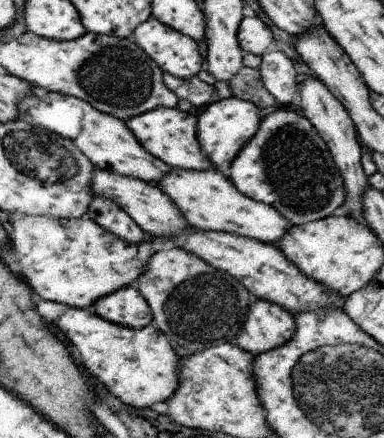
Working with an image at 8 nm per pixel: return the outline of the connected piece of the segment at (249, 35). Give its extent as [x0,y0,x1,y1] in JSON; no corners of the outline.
[238,16,274,55]

